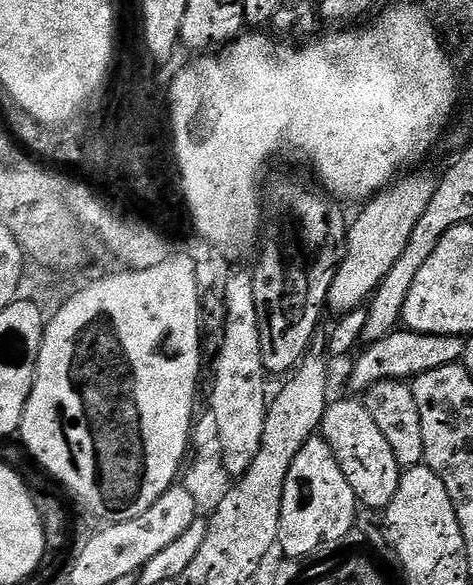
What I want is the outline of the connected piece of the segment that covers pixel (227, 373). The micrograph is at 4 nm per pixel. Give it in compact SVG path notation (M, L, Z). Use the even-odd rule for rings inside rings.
M247 268L230 271L224 279L224 286L225 324L215 360L208 409L219 427L222 464L231 478L238 478L247 472L259 452L269 396L265 394L267 371L262 362L253 273Z

